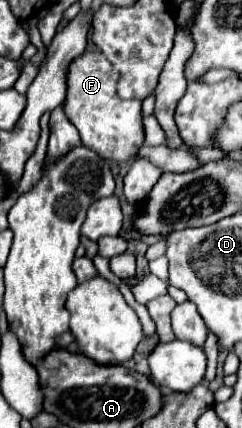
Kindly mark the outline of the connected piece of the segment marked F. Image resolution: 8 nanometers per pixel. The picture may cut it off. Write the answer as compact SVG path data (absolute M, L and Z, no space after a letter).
M100 50L84 52L68 68L68 94L64 100L64 112L78 128L84 146L92 148L106 160L128 164L144 144L142 102L136 98L122 100L116 88L118 78L118 70Z

